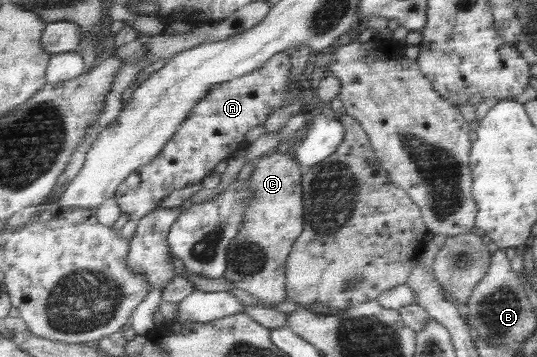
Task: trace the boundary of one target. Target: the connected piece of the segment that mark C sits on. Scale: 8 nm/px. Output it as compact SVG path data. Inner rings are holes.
M272 151L256 161L258 167L248 178L248 188L252 190L252 197L246 206L245 222L242 222L241 230L238 230L238 234L235 235L235 244L231 244L231 256L226 256L227 260L231 260L231 268L226 268L224 277L234 284L234 288L246 290L259 302L273 305L287 300L286 260L304 227L302 197L304 169L295 159L291 160L291 158L285 152L279 154Z

